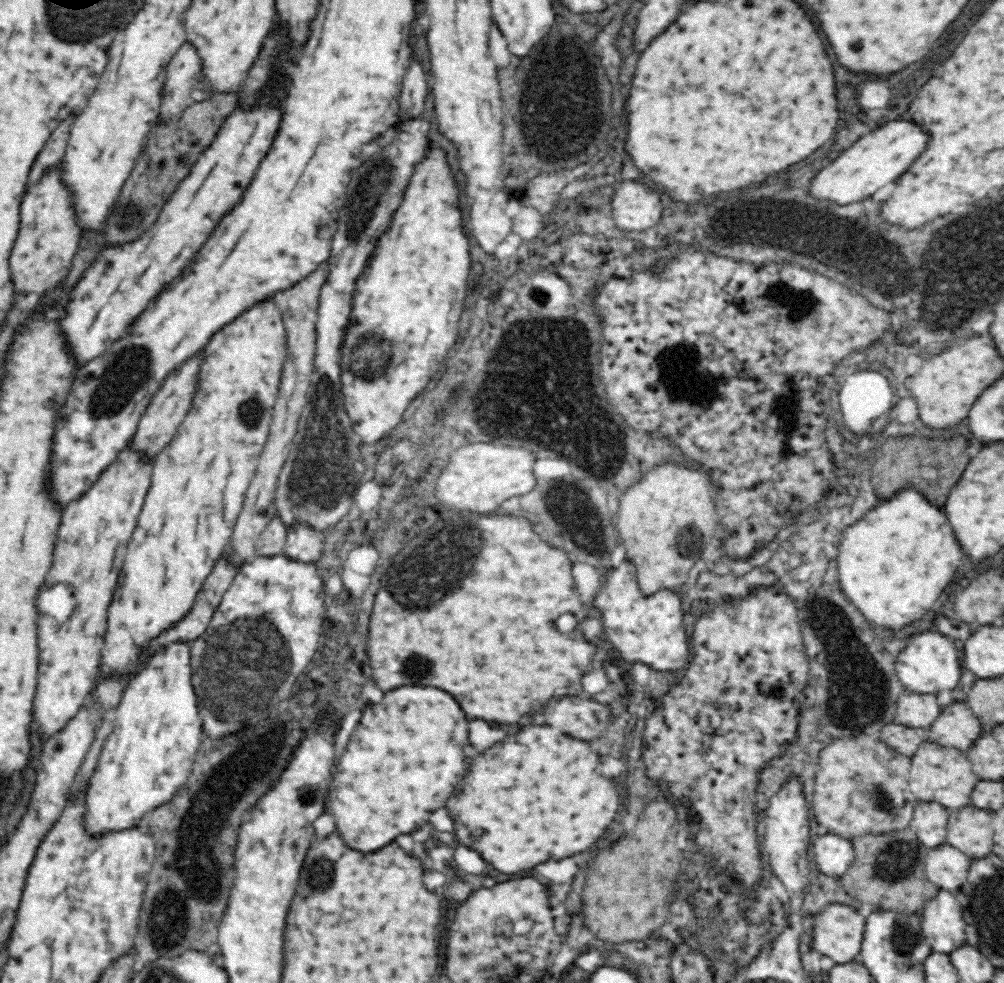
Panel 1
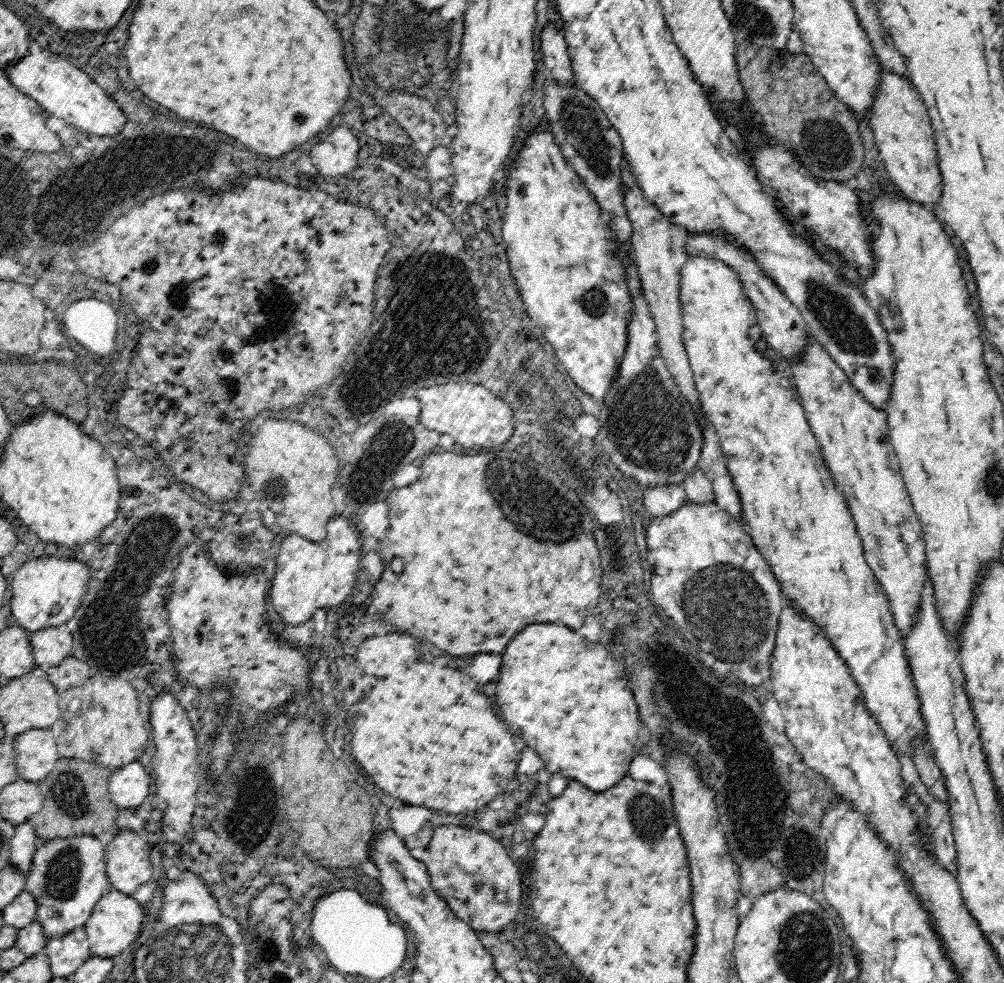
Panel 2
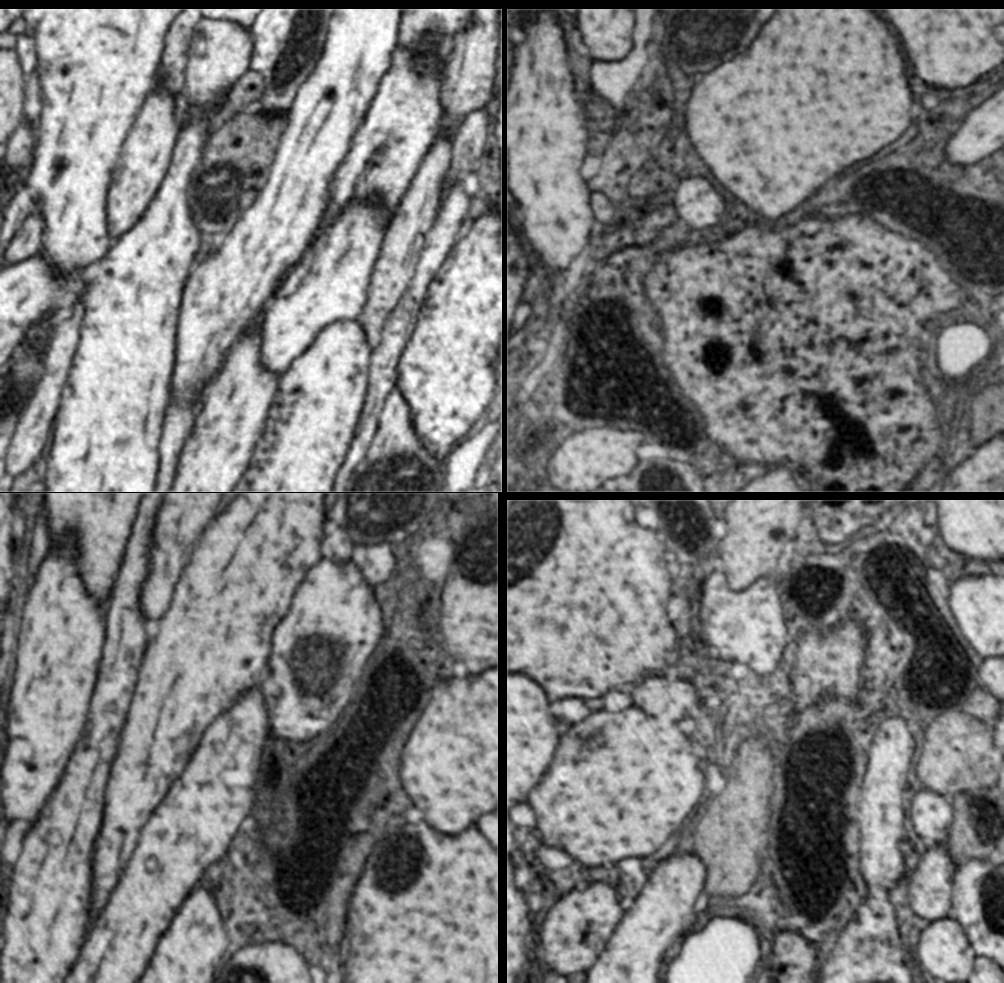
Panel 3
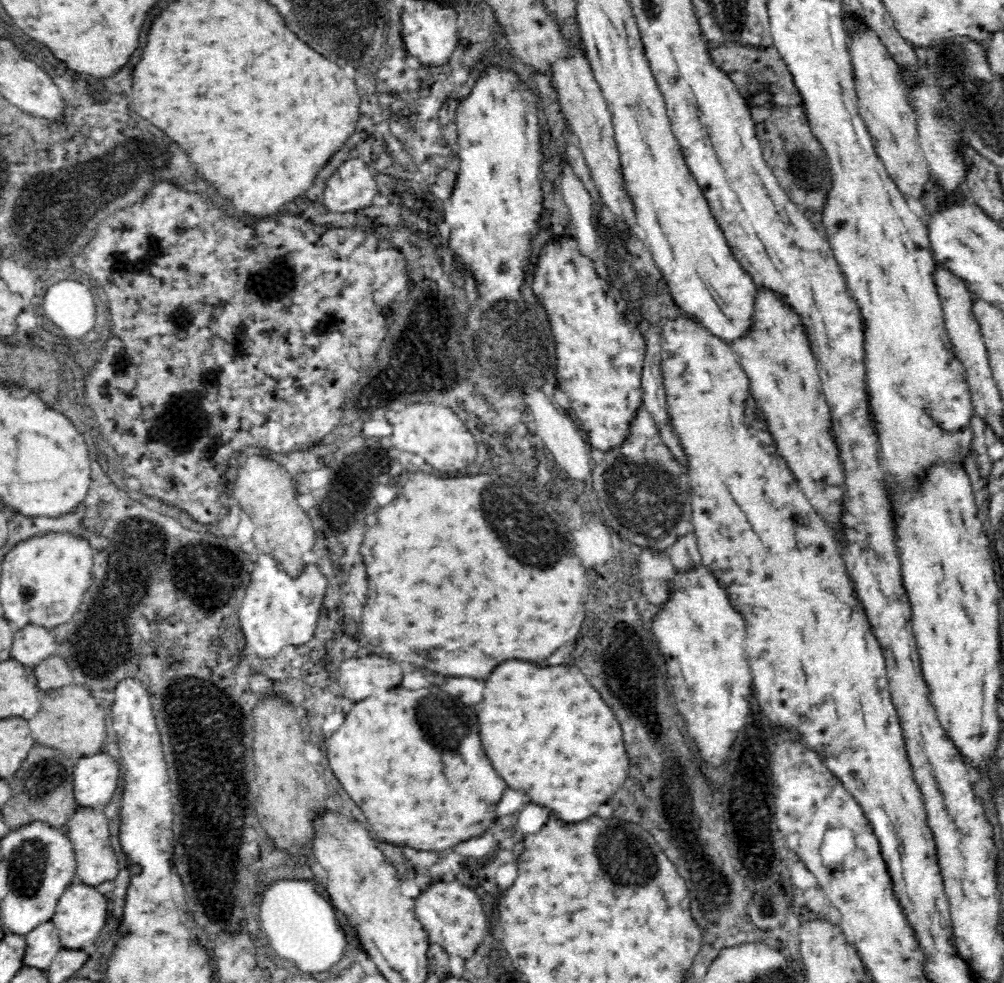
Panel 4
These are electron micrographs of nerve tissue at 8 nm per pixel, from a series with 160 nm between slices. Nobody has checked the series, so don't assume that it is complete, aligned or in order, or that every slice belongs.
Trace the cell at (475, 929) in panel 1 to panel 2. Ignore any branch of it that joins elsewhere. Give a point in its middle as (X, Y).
(479, 881)

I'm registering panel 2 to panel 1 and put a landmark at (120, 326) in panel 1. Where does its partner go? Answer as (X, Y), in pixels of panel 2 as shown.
(842, 258)

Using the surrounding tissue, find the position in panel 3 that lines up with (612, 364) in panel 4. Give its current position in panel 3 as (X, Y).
(420, 385)

